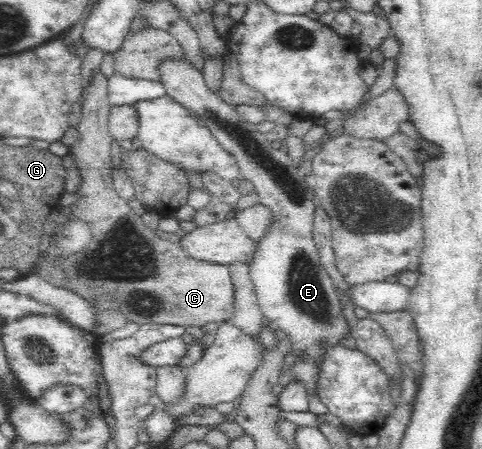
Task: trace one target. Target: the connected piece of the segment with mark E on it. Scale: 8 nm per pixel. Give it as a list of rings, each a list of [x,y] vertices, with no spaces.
[[[172,58],[164,60],[161,63],[161,82],[166,88],[166,96],[175,99],[205,122],[212,136],[218,140],[218,144],[238,162],[242,178],[246,178],[246,181],[252,184],[253,191],[258,194],[258,203],[272,212],[272,221],[266,227],[264,237],[255,243],[254,257],[249,263],[250,282],[254,286],[258,306],[266,321],[272,322],[278,326],[278,329],[288,334],[293,343],[291,348],[293,351],[299,351],[301,355],[310,359],[307,362],[304,360],[296,362],[292,367],[292,377],[295,381],[304,382],[308,394],[311,394],[317,389],[315,386],[326,347],[338,344],[338,341],[351,331],[346,319],[342,317],[342,305],[338,300],[336,288],[333,287],[330,276],[321,264],[319,249],[313,240],[315,188],[311,180],[302,175],[302,170],[295,166],[288,153],[282,152],[277,145],[268,142],[266,136],[256,128],[256,124],[244,121],[235,106],[222,101],[221,97],[208,89],[202,72],[198,72],[188,60],[172,60]]]

